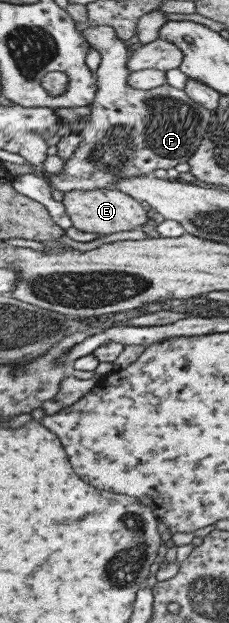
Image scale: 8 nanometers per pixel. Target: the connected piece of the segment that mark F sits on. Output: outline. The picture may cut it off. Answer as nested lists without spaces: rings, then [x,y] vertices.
[[[92,26],[84,30],[86,42],[100,52],[102,62],[96,70],[98,78],[97,93],[92,101],[91,114],[88,116],[87,125],[81,131],[82,142],[64,163],[64,168],[59,173],[48,174],[50,186],[60,192],[89,191],[96,189],[114,190],[118,179],[129,179],[133,176],[152,175],[154,170],[170,170],[177,164],[188,162],[189,158],[200,147],[200,144],[209,128],[208,123],[213,111],[194,102],[184,89],[178,89],[170,84],[164,84],[150,90],[130,88],[128,78],[130,71],[126,69],[128,62],[128,49],[125,42],[118,40],[110,26]]]

